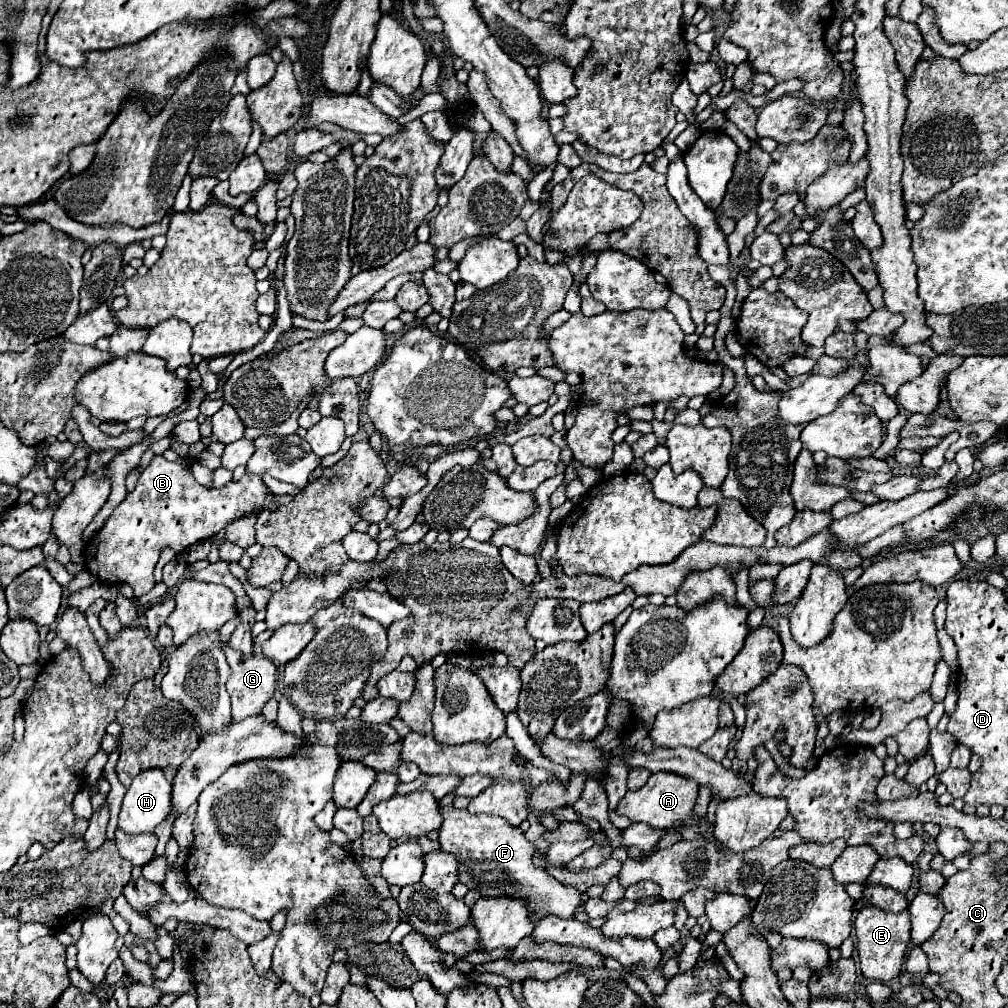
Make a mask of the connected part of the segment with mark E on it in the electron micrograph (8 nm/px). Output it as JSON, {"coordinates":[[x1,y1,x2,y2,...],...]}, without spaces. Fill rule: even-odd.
{"coordinates":[[865,906,857,912,855,918,855,934,857,934,857,952,861,962,861,972,867,980,889,982,901,974,907,946,909,946,909,912,903,910,899,914,889,914,873,906]]}

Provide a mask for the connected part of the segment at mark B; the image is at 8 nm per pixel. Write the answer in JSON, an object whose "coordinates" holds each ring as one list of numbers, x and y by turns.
{"coordinates":[[155,455,149,466,141,472,133,492,127,494,121,506,115,508,101,528,101,538,89,540,85,562,93,576,111,584,127,582,133,586,139,598,155,586,153,568,163,546,171,546,177,554,181,554,191,544,215,536,227,524,245,518,263,506,273,508,279,506,279,502,259,476,245,474,237,482,229,482,223,488,211,490,197,484,191,470,187,470,183,464]]}

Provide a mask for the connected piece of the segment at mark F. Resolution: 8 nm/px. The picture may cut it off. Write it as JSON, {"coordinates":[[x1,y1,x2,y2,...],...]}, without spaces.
{"coordinates":[[443,808,443,824,439,828,439,844,443,852,467,856,457,856,459,862,459,882,477,890,485,898,515,898,523,900,531,910,533,926,545,916,553,914,559,918,573,918,583,906,583,894,575,886,565,886,555,880,545,868,533,864,535,846,529,842,521,828,511,826,507,820,491,814,469,814,467,810]]}

